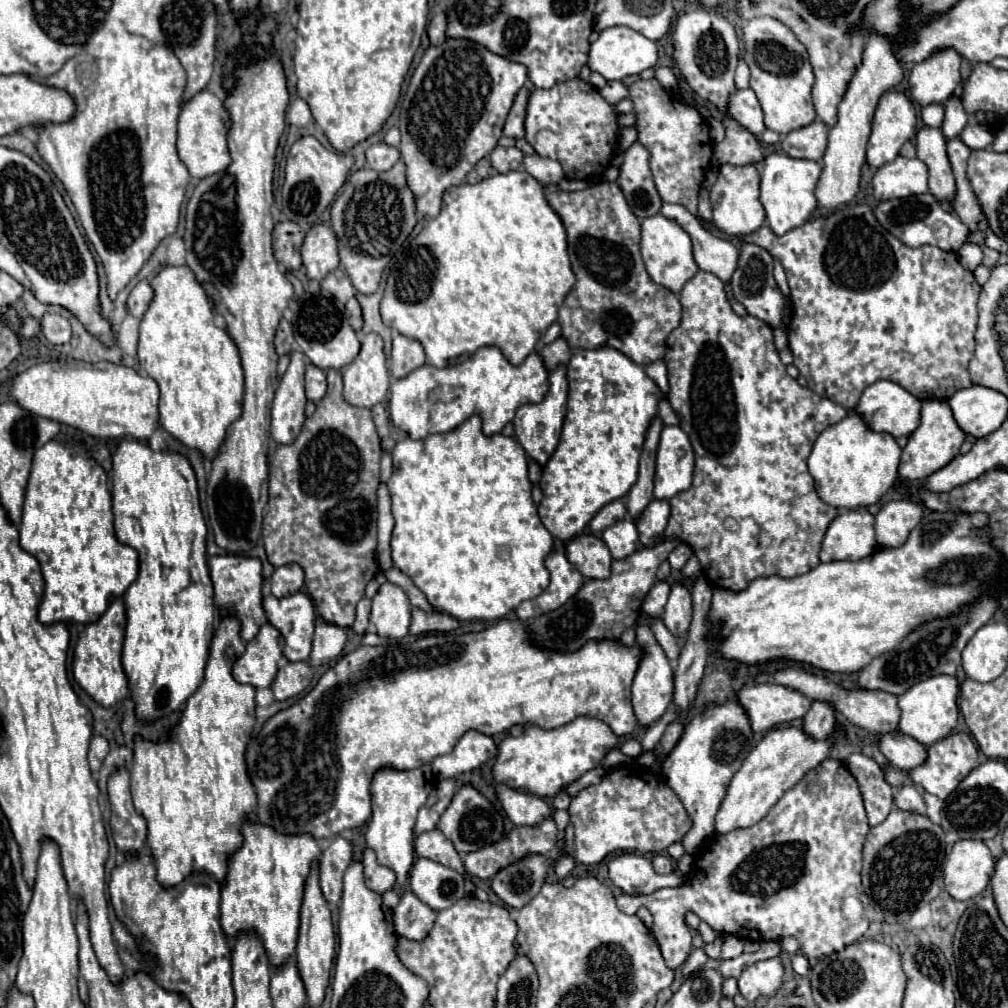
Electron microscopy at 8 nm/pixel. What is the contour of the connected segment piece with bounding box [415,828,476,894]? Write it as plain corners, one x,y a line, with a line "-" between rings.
439,828
419,834
417,840
415,840
415,852
417,852
417,856
435,860
435,862
439,862
443,866
449,866
449,868
453,868
453,870
457,870
459,874
462,874
465,879
467,894
475,890
476,887
471,881
471,876
466,873
463,862
461,862
461,856
453,848
451,840
447,840
445,834

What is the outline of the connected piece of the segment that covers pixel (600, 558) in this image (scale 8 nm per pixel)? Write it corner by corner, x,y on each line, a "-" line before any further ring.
581,534
567,546
569,562
587,578
609,578
611,552
595,534

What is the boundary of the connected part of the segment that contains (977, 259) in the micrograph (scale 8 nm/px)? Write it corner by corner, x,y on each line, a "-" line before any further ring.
967,242
965,246
961,246
961,250
959,250
957,254
959,254
961,264
967,266
967,270
971,270
971,272
973,272
973,270
981,264
981,260
983,260
981,248
979,248
977,244
971,244
971,242

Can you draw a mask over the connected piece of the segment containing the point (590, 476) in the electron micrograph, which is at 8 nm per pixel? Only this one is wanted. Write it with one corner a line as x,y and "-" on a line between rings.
609,346
595,350
577,350
569,360
567,378
569,378
569,404
561,440
555,452
551,454
549,462
545,464
539,482
545,494
539,504
541,522
559,540
571,540
573,536
581,534
587,528
589,520
605,504
623,498
637,482
639,456
643,450
645,434
651,422
659,416
657,414
659,400
665,398
659,386
645,374
643,366
635,364
623,352

